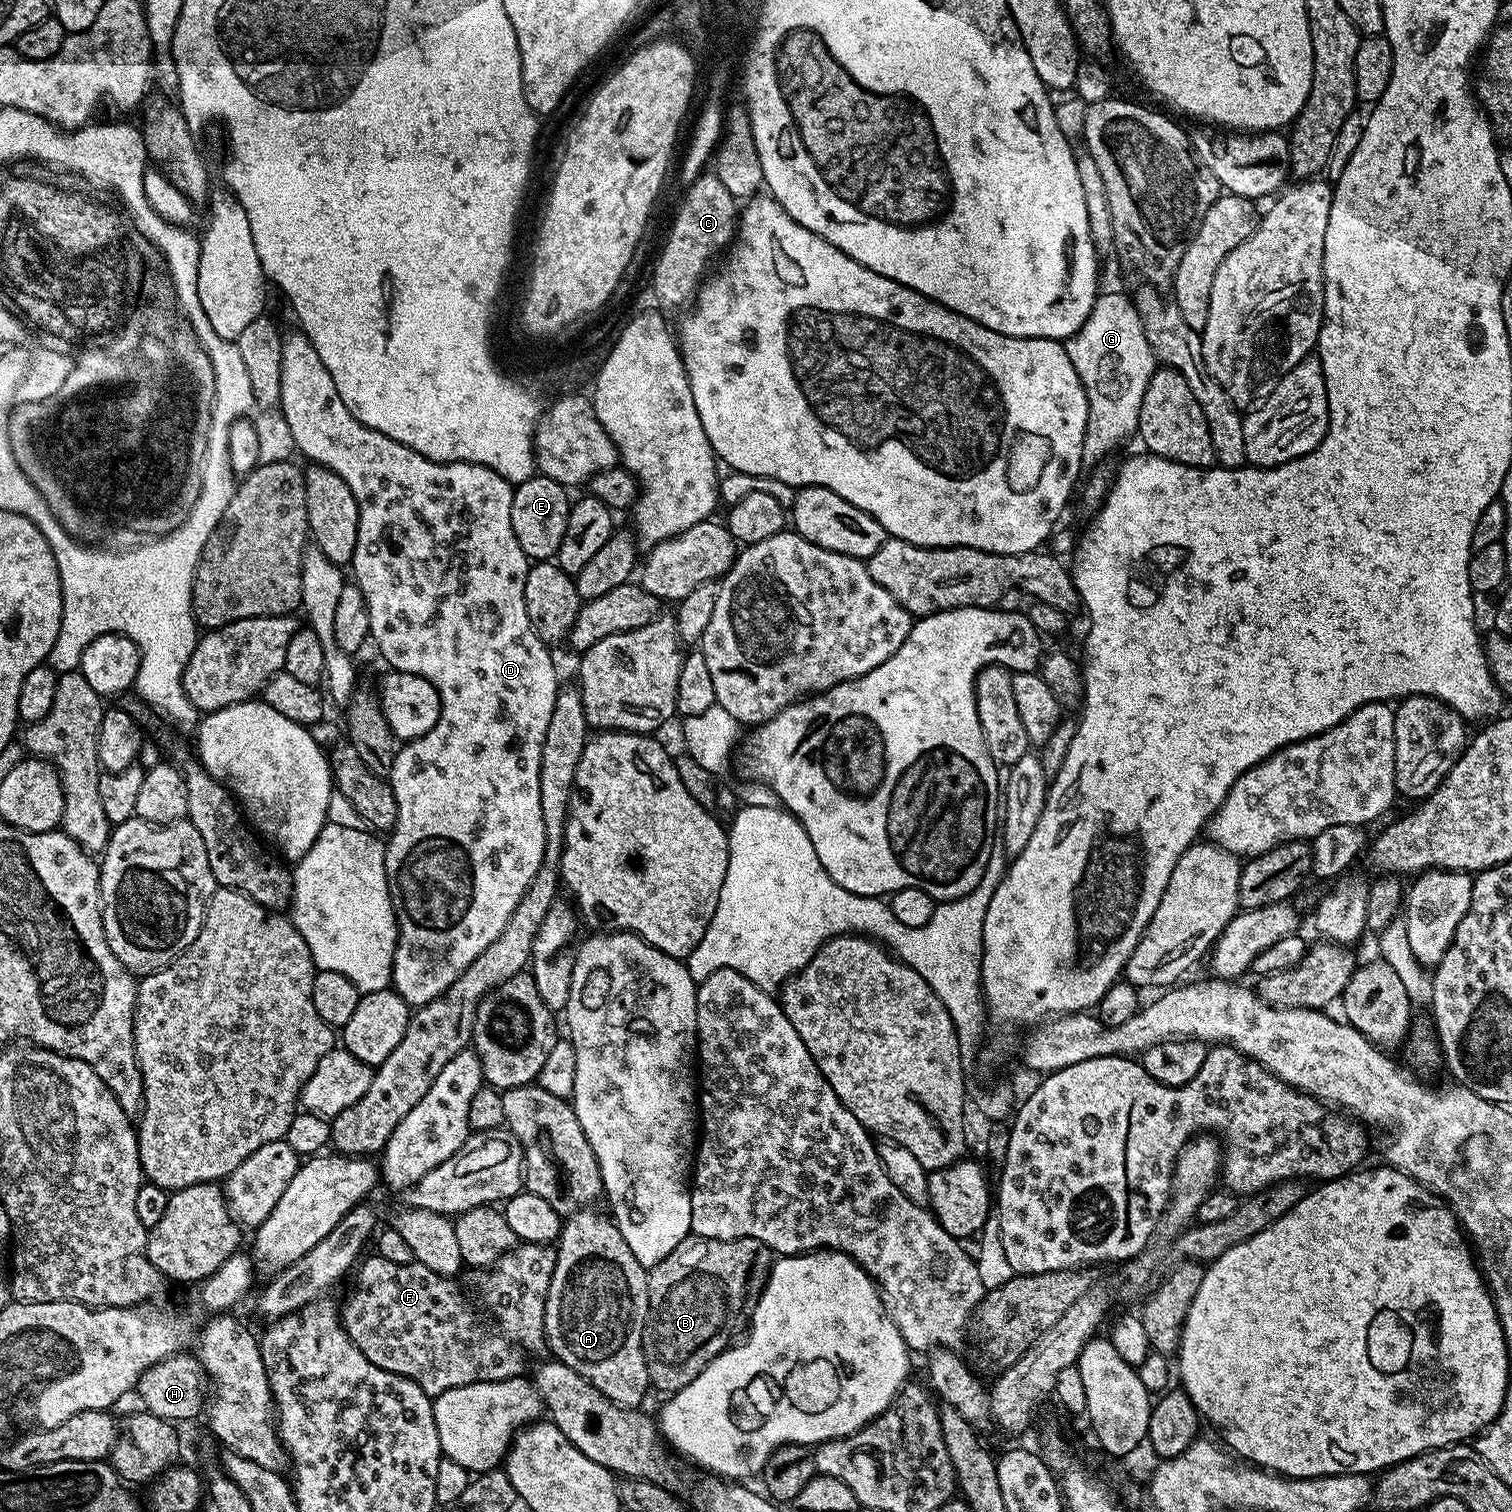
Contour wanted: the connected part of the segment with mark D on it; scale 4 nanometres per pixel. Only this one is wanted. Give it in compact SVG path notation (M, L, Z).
M293 330L289 336L287 333L283 337L283 341L278 407L293 434L295 451L312 460L308 462L313 465L334 470L334 474L338 474L346 482L346 486L350 486L354 502L358 502L358 542L354 546L350 571L356 575L353 576L354 582L362 590L362 598L366 598L366 606L370 610L371 643L376 643L376 648L384 655L389 669L426 678L426 682L430 682L440 695L438 722L426 735L397 747L392 769L386 778L392 785L394 802L398 802L396 827L391 829L389 836L392 837L387 837L384 849L386 882L392 909L396 912L397 931L391 987L413 1009L418 1009L441 996L461 976L466 966L470 966L470 962L474 962L474 958L478 958L478 954L482 954L482 950L486 950L486 946L490 946L490 942L494 942L494 938L502 934L506 922L510 922L510 914L514 914L518 902L528 893L530 882L544 862L546 830L542 822L542 794L538 778L542 762L542 742L546 742L546 726L550 726L550 713L554 711L558 687L556 664L548 653L551 652L549 645L538 638L530 622L530 614L526 614L526 574L530 561L522 546L518 546L518 538L514 538L514 526L510 526L513 485L481 464L467 464L461 460L444 464L441 460L431 460L410 446L378 430L367 428L365 424L358 422L354 414L350 414L350 410L346 410L346 402L342 402L338 386L334 386L334 378L330 370L326 370L322 358L318 358L318 350L314 350L310 338L299 330Z

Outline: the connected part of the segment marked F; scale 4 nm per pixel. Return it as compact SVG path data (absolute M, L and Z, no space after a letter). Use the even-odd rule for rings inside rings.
M521 1243L481 1275L484 1277L480 1280L480 1296L484 1299L489 1314L500 1323L501 1333L491 1332L464 1305L464 1300L456 1293L451 1279L442 1277L417 1262L409 1263L396 1265L384 1256L370 1257L364 1265L359 1265L361 1268L356 1276L356 1285L353 1286L348 1301L342 1304L342 1323L346 1334L354 1346L358 1346L358 1350L362 1350L362 1354L374 1362L374 1366L399 1376L409 1376L414 1383L422 1386L428 1396L435 1398L458 1386L519 1377L524 1368L524 1356L520 1353L520 1348L525 1348L528 1352L545 1351L546 1294L550 1290L550 1278L556 1265L555 1247Z

